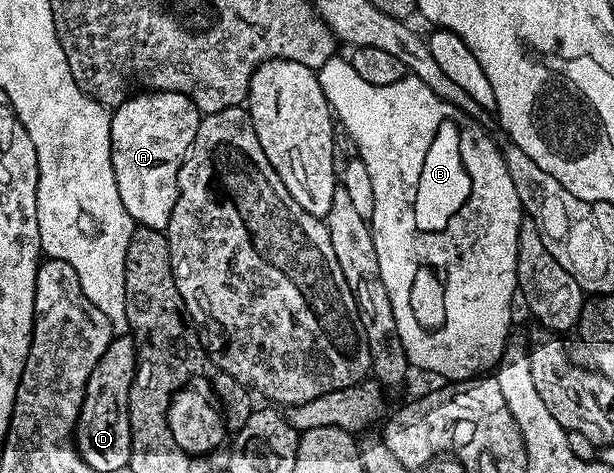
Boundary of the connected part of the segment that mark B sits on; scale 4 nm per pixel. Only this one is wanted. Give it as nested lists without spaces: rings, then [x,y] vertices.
[[[336,54],[336,55],[334,55],[334,56],[333,56],[333,58],[332,58],[332,59],[331,59],[331,60],[329,60],[329,61],[328,61],[328,62],[324,62],[324,66],[323,66],[323,67],[322,67],[322,68],[320,68],[320,69],[317,69],[317,73],[318,73],[318,81],[319,81],[319,82],[320,82],[320,90],[324,90],[324,98],[325,98],[325,99],[326,99],[326,100],[327,100],[327,102],[328,102],[328,103],[330,103],[330,110],[331,110],[331,113],[333,113],[333,115],[334,115],[334,116],[335,116],[335,117],[336,117],[336,120],[337,120],[337,123],[338,123],[338,124],[339,124],[339,125],[341,125],[341,127],[342,127],[342,124],[343,124],[343,126],[344,126],[344,127],[346,127],[346,132],[347,132],[347,134],[348,134],[348,135],[350,135],[350,140],[351,140],[351,142],[352,142],[352,143],[354,143],[354,144],[355,144],[355,146],[356,146],[356,147],[358,147],[358,152],[356,152],[356,156],[357,156],[357,159],[359,159],[359,160],[362,160],[362,161],[363,161],[363,162],[364,162],[364,166],[368,166],[368,174],[369,174],[369,175],[370,175],[370,176],[371,176],[371,178],[372,178],[372,202],[373,202],[373,203],[374,203],[374,205],[373,205],[373,206],[372,206],[372,218],[371,218],[371,219],[370,219],[370,221],[369,221],[369,222],[368,222],[368,223],[369,223],[369,226],[370,226],[370,233],[371,233],[371,234],[372,234],[372,242],[373,242],[373,243],[374,243],[374,245],[375,245],[375,246],[376,246],[376,258],[377,258],[377,259],[378,259],[378,260],[379,260],[379,262],[380,262],[380,278],[384,278],[384,290],[388,290],[388,298],[389,298],[389,299],[390,299],[390,301],[391,301],[391,302],[392,302],[392,314],[393,314],[393,315],[394,315],[394,317],[395,317],[395,318],[396,318],[396,330],[400,330],[400,342],[401,342],[401,343],[402,343],[402,345],[403,345],[403,346],[404,346],[404,350],[405,350],[405,351],[406,351],[406,358],[407,358],[407,361],[409,361],[409,363],[410,363],[410,364],[411,364],[411,365],[413,365],[413,367],[414,367],[414,364],[415,364],[415,366],[416,366],[416,367],[418,367],[418,368],[423,368],[423,370],[424,370],[424,371],[426,371],[426,372],[435,372],[435,374],[436,374],[436,375],[438,375],[438,376],[446,376],[446,377],[442,377],[442,378],[445,378],[445,379],[446,379],[446,380],[447,380],[447,381],[450,381],[450,382],[453,382],[453,381],[456,381],[456,380],[468,380],[468,379],[471,379],[471,378],[474,378],[474,377],[477,377],[477,376],[478,376],[478,375],[479,375],[479,374],[482,374],[482,373],[485,373],[485,372],[486,372],[486,371],[487,371],[487,370],[490,370],[490,369],[493,369],[493,368],[494,368],[494,367],[495,367],[495,365],[497,365],[497,362],[498,362],[498,359],[499,359],[499,358],[501,358],[501,356],[502,356],[502,351],[503,351],[503,350],[504,350],[504,349],[506,349],[506,346],[507,346],[507,343],[508,343],[508,341],[509,341],[509,340],[510,340],[510,339],[511,339],[511,336],[512,336],[512,333],[510,333],[510,307],[512,307],[512,306],[513,306],[513,304],[514,304],[514,296],[515,296],[515,300],[516,300],[516,293],[517,293],[517,292],[518,292],[518,235],[519,235],[519,234],[520,234],[520,226],[521,226],[521,225],[522,225],[522,221],[523,221],[523,219],[524,219],[524,213],[523,213],[523,210],[522,210],[522,203],[521,203],[521,202],[520,202],[520,194],[516,194],[516,185],[515,185],[515,184],[514,184],[514,183],[513,183],[513,182],[512,182],[512,177],[511,177],[511,176],[509,176],[509,175],[508,175],[508,166],[507,166],[507,165],[506,165],[506,163],[505,163],[505,162],[504,162],[504,158],[503,158],[503,157],[502,157],[502,148],[501,148],[501,147],[499,147],[499,145],[497,145],[497,146],[496,146],[496,145],[494,145],[494,140],[493,140],[493,138],[492,138],[492,137],[490,137],[490,136],[489,136],[489,134],[488,134],[488,133],[486,133],[486,131],[487,131],[487,129],[486,129],[486,128],[485,128],[485,127],[483,127],[483,125],[480,125],[480,124],[477,124],[477,123],[476,123],[476,122],[475,122],[475,121],[474,121],[474,120],[473,120],[473,119],[472,119],[472,118],[471,118],[471,116],[467,116],[467,115],[466,115],[466,113],[465,113],[465,112],[461,112],[461,111],[460,111],[460,109],[458,109],[458,107],[456,107],[456,106],[455,106],[455,104],[449,104],[449,103],[448,103],[448,101],[447,101],[447,100],[445,100],[445,99],[444,99],[444,98],[440,98],[440,97],[439,97],[439,96],[438,96],[438,95],[437,95],[437,94],[436,94],[436,93],[435,93],[435,92],[434,92],[434,91],[433,91],[433,90],[432,90],[432,89],[430,89],[430,88],[429,88],[429,87],[428,87],[428,86],[424,86],[424,82],[420,82],[420,78],[416,78],[416,77],[415,77],[415,76],[412,76],[412,75],[409,75],[409,74],[407,74],[407,76],[406,76],[406,77],[405,77],[405,78],[404,78],[404,79],[403,79],[403,80],[401,80],[401,81],[400,81],[400,82],[392,82],[392,83],[391,83],[391,84],[389,84],[389,85],[388,85],[388,86],[372,86],[372,82],[364,82],[364,78],[360,78],[360,74],[356,74],[356,70],[352,70],[352,66],[351,66],[351,65],[350,65],[350,61],[349,61],[349,59],[346,59],[346,58],[343,58],[343,57],[342,57],[342,60],[341,60],[341,55],[338,55],[338,54]]]

